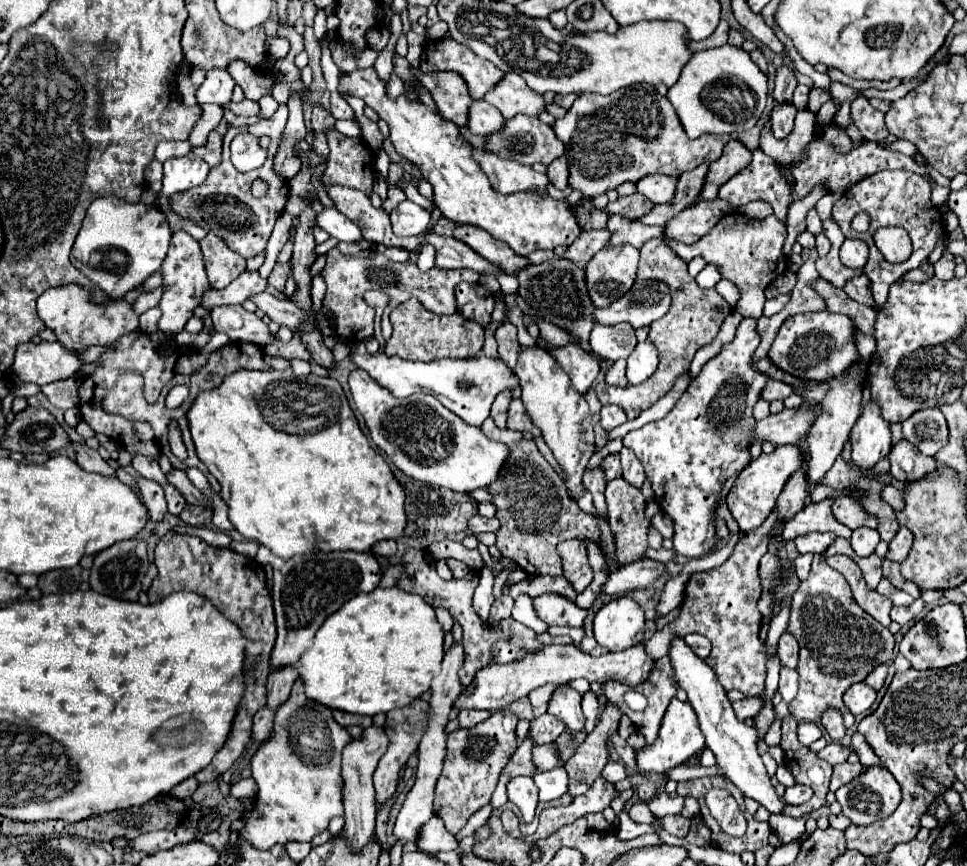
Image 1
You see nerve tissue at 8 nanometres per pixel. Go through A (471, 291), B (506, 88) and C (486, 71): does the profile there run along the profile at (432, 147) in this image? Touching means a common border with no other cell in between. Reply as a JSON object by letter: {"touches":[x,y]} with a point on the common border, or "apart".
{"A":"apart","B":"apart","C":"apart"}

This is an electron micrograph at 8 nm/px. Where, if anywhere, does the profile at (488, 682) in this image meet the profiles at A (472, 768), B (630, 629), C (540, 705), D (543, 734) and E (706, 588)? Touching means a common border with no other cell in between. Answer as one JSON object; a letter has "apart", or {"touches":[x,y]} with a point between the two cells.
{"A":{"touches":[499,709]},"B":{"touches":[624,648]},"C":{"touches":[543,685]},"D":"apart","E":{"touches":[648,653]}}

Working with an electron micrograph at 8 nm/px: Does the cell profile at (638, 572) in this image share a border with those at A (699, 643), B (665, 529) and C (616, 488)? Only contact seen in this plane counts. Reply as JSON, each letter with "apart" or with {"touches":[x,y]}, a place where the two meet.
{"A":"apart","B":"apart","C":{"touches":[631,561]}}

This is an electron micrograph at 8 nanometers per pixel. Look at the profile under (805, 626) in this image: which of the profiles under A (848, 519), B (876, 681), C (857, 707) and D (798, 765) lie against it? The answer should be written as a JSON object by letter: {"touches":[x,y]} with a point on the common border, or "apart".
{"A":"apart","B":{"touches":[874,668]},"C":{"touches":[843,695]},"D":{"touches":[794,717]}}

